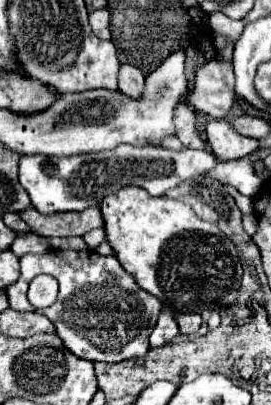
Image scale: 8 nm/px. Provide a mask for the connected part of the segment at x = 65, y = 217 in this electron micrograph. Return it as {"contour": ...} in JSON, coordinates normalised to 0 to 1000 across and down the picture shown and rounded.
{"contour":[[[114,509],[70,528],[107,553],[114,573],[144,583],[306,583],[314,573],[380,558],[373,519],[351,509],[306,523],[225,523],[188,533],[159,533]]]}

